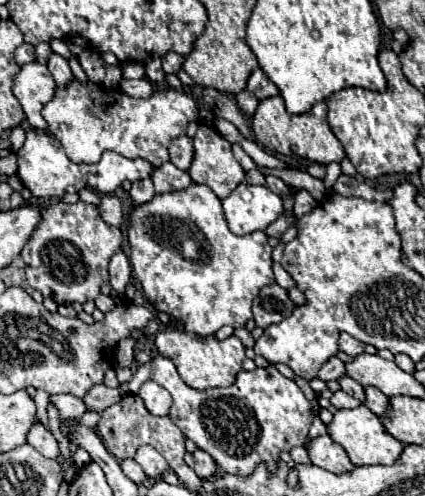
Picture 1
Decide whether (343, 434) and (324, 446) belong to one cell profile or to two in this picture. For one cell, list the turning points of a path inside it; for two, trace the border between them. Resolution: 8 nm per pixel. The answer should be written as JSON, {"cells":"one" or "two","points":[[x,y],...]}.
{"cells":"two","points":[[327,433],[334,442],[344,447],[344,450],[346,450],[355,466]]}

